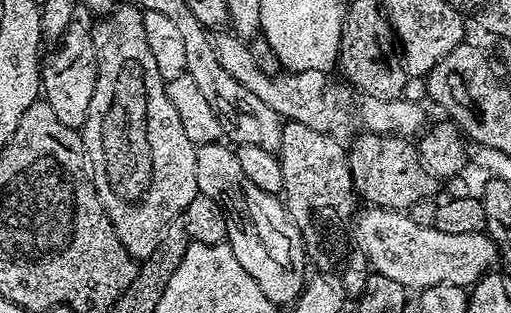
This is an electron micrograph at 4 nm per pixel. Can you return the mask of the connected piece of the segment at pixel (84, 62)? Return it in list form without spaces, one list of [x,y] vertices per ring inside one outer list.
[[[82,19],[72,20],[71,25],[59,37],[51,53],[41,60],[41,96],[49,106],[53,106],[53,114],[65,122],[65,126],[79,130],[89,118],[89,102],[93,102],[93,94],[97,86],[97,54],[93,46],[91,28],[83,25]]]

